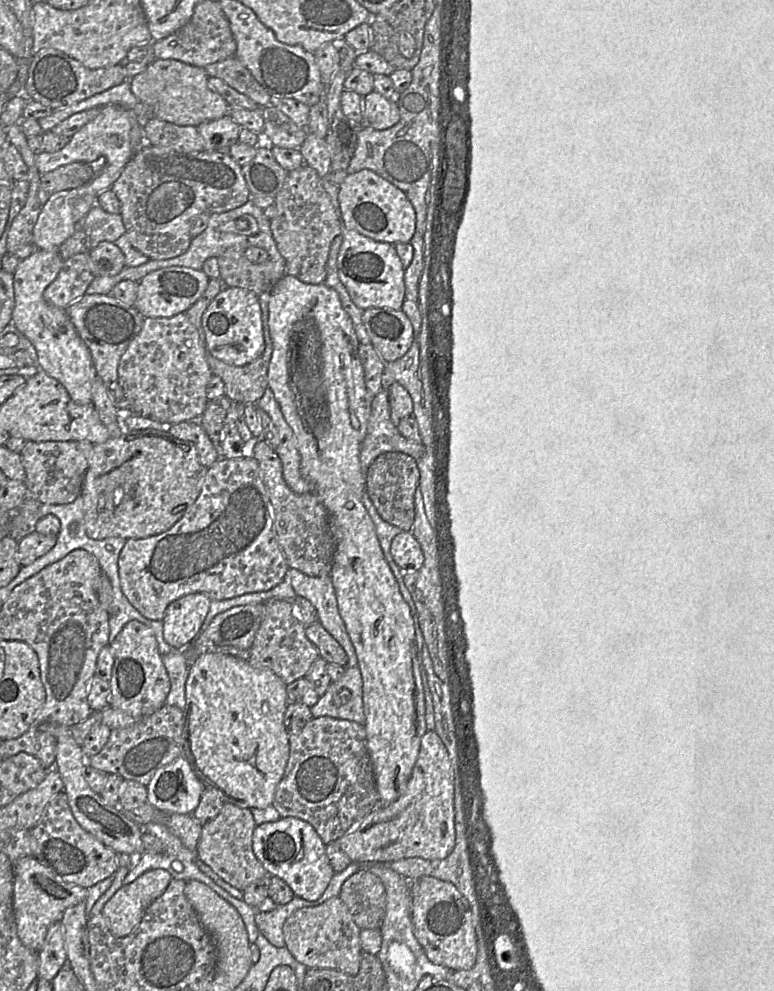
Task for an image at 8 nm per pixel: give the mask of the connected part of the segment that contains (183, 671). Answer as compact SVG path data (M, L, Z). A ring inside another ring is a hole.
M172 650L162 655L162 661L170 680L170 691L165 705L184 709L186 705L185 684L189 674L189 663L181 650Z

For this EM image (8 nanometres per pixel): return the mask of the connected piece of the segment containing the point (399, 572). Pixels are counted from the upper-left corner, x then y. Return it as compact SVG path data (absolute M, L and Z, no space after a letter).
M366 491L363 492L361 500L374 523L375 531L376 531L379 543L381 545L381 548L383 550L385 559L397 580L400 592L404 600L408 603L410 607L410 612L414 620L414 623L418 623L417 621L418 614L417 614L415 604L413 602L413 599L411 597L409 590L407 589L403 581L403 570L395 563L390 552L392 539L394 538L395 535L397 535L403 530L399 528L398 526L392 525L389 522L385 521L379 515L376 507L374 506L372 500L370 499Z

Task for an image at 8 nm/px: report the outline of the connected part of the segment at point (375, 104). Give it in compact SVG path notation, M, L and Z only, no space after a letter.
M371 91L363 96L360 124L377 130L388 129L398 123L400 113L397 103L391 102L380 93Z

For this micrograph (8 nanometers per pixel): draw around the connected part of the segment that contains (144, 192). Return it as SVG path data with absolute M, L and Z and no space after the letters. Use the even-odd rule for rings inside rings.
M147 146L134 153L110 188L121 203L120 215L131 245L149 260L184 254L191 243L190 229L201 214L223 213L251 200L242 166L227 152L178 152Z

